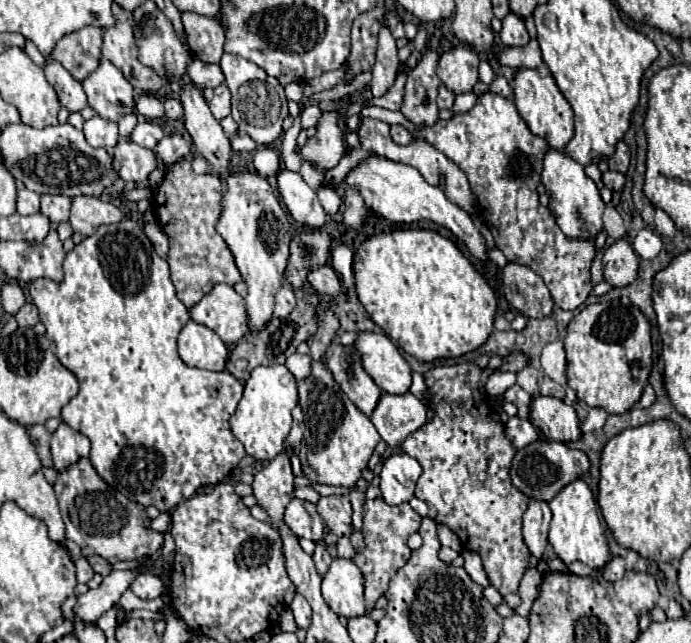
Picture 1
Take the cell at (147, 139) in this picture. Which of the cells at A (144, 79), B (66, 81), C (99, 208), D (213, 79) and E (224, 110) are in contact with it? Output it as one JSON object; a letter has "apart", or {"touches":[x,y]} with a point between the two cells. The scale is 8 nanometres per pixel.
{"A":"apart","B":"apart","C":"apart","D":"apart","E":"apart"}

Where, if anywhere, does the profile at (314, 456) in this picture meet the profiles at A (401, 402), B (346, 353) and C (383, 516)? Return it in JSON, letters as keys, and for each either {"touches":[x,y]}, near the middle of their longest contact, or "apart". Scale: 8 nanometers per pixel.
{"A":{"touches":[376,429]},"B":{"touches":[343,391]},"C":"apart"}

